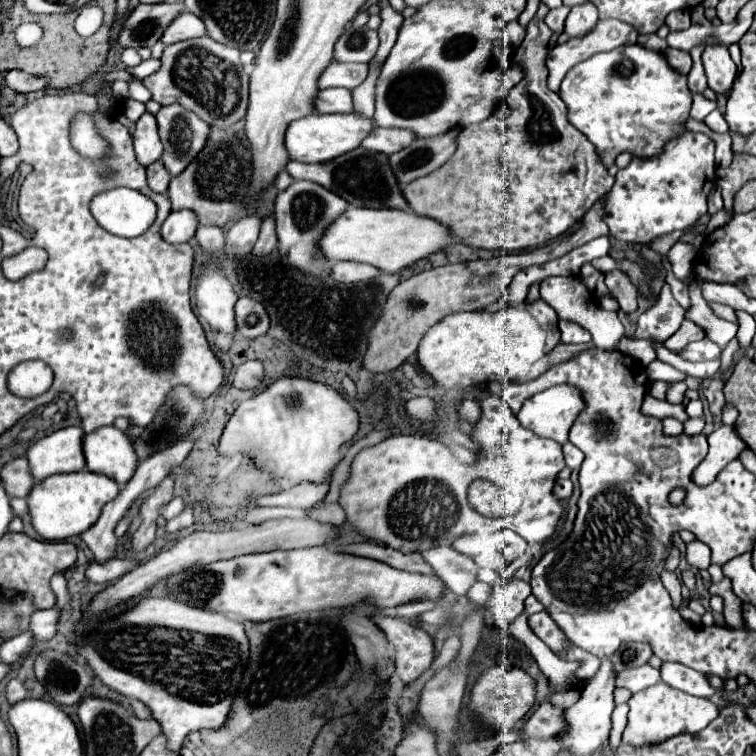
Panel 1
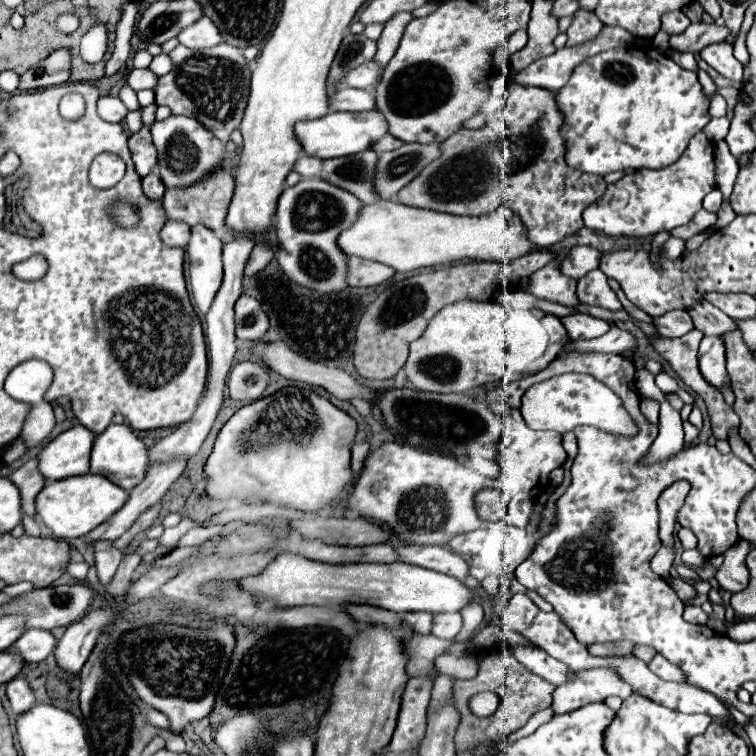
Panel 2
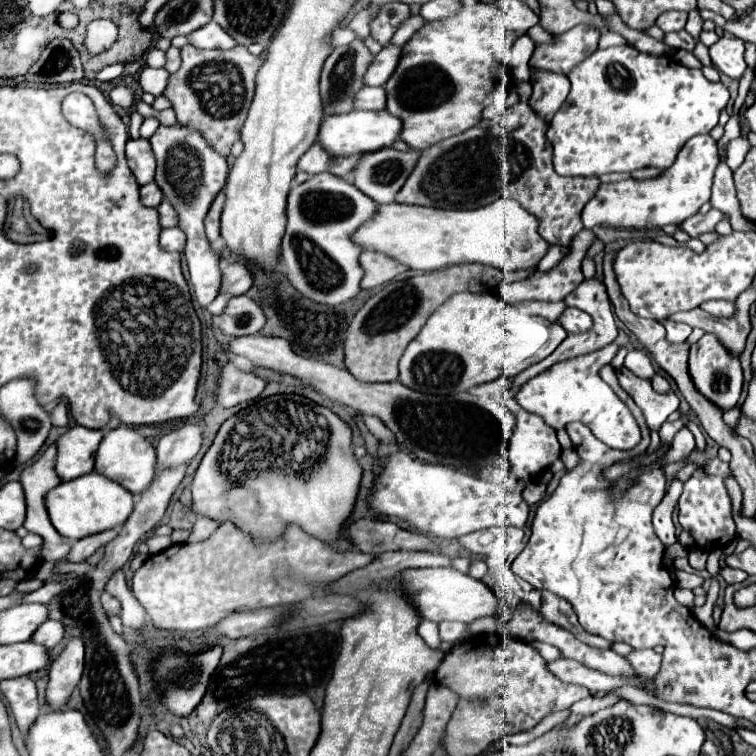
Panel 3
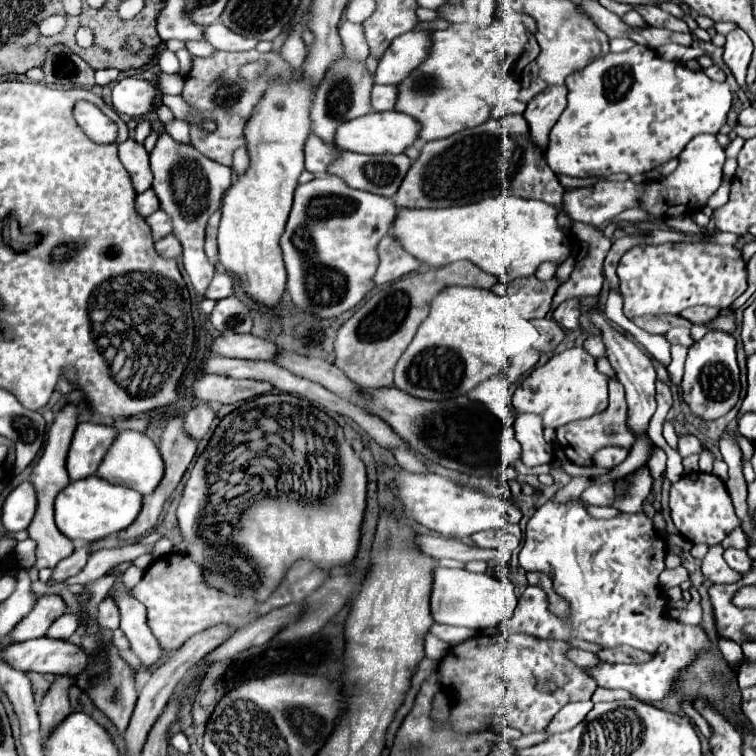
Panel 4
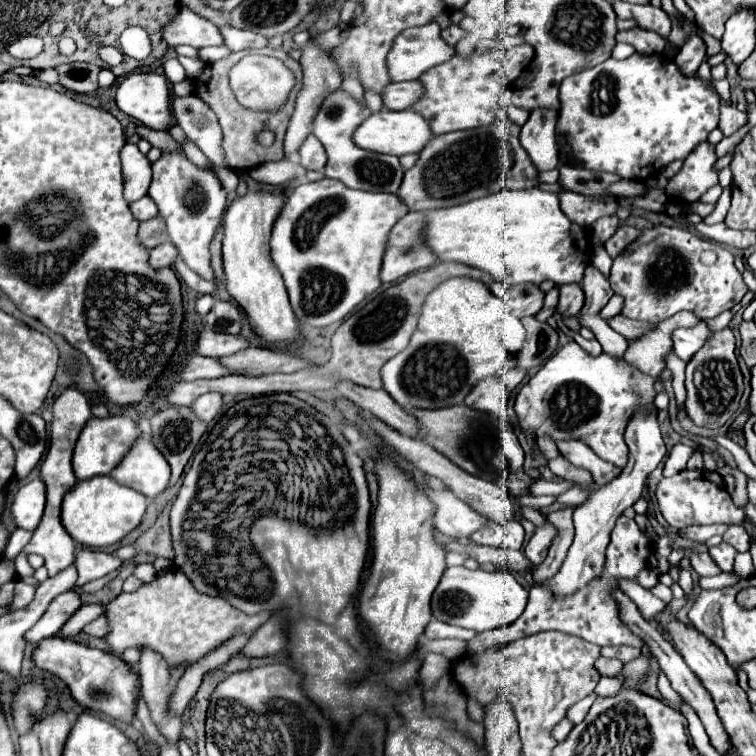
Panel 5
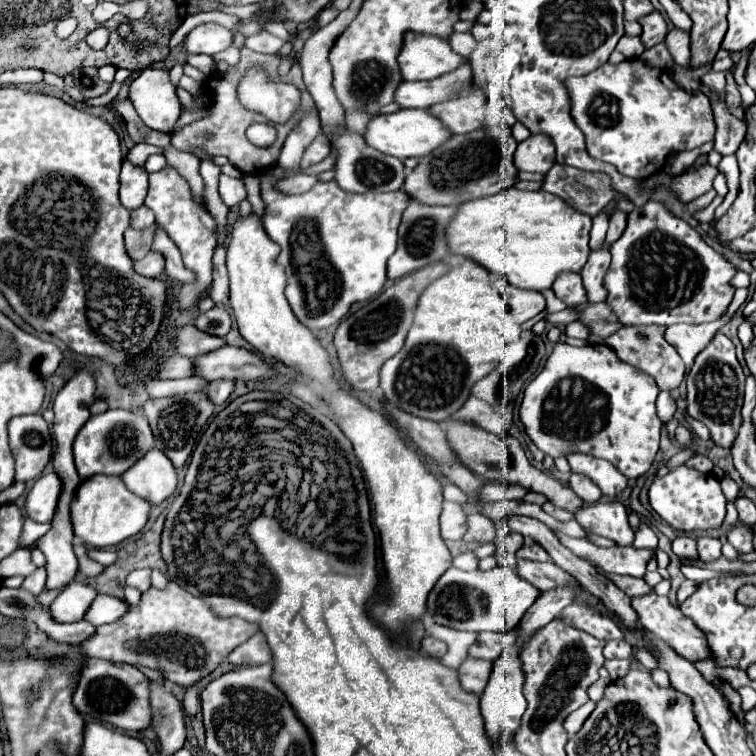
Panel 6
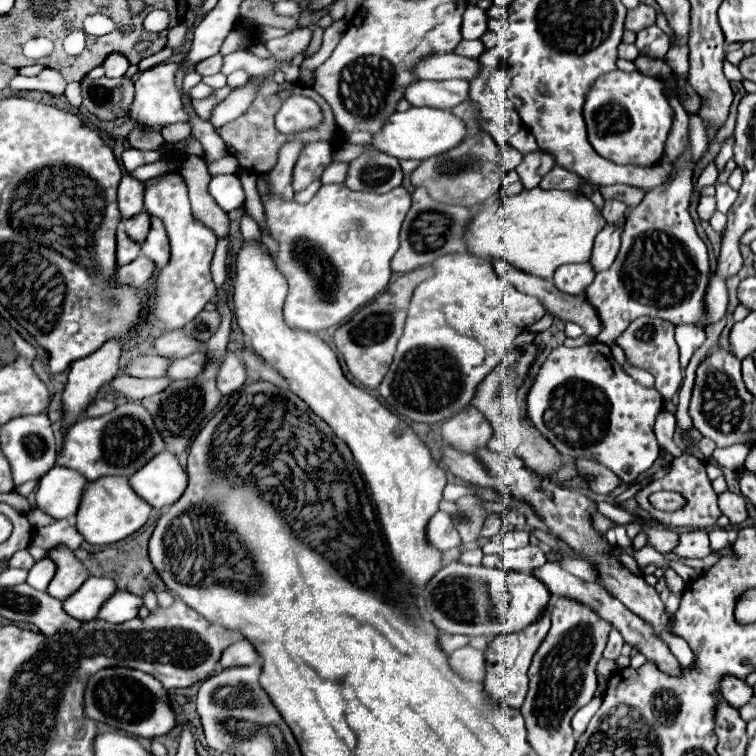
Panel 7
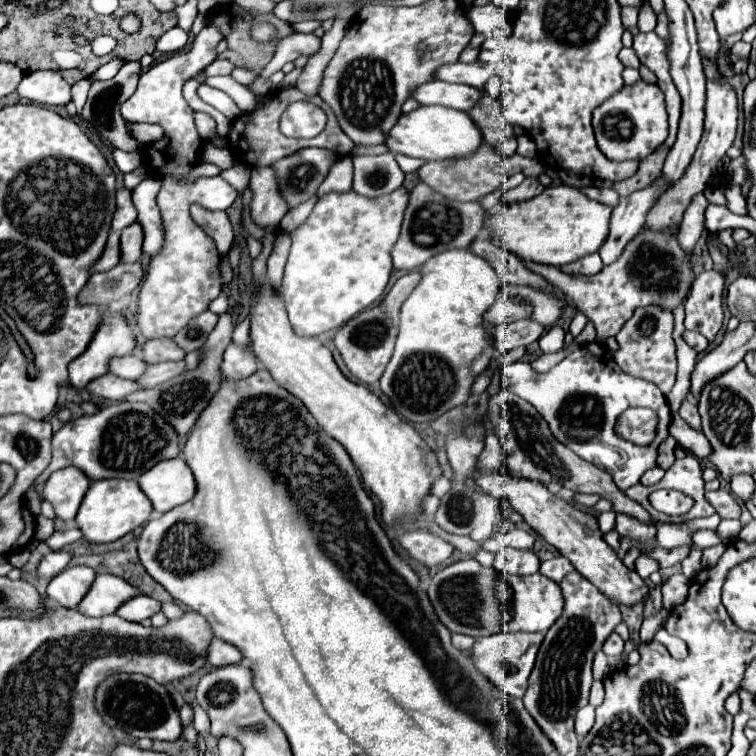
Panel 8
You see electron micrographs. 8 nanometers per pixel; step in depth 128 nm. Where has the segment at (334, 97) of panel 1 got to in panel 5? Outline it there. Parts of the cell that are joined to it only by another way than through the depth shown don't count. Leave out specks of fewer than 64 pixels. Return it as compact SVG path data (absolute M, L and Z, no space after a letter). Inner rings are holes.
M410 80L410 82L394 82L386 86L386 92L382 94L384 106L388 110L406 110L414 106L424 94L424 86L420 80Z

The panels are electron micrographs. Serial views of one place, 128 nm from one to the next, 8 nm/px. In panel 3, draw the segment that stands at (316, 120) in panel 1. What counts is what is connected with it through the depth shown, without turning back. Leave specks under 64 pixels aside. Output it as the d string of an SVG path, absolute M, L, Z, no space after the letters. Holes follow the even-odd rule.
M354 110L340 116L328 116L322 120L318 140L326 148L326 152L332 152L332 156L358 156L364 152L376 152L382 148L390 148L402 132L402 120L398 116L392 116L388 110L370 112L370 110Z

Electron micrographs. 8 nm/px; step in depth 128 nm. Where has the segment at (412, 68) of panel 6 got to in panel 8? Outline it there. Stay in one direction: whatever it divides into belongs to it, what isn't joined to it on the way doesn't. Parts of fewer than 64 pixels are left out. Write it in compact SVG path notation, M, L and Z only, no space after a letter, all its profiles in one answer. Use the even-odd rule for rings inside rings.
M478 60L472 62L472 64L462 64L462 62L446 64L446 66L438 68L438 72L436 72L438 80L468 84L468 86L474 86L478 90L482 90L482 86L492 76L496 76L496 70L490 64L484 64L484 62L478 62Z

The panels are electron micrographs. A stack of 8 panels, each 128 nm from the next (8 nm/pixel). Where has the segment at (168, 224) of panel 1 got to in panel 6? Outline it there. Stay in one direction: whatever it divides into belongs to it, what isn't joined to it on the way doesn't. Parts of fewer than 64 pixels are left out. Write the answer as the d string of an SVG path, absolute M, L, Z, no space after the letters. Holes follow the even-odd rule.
M148 252L142 260L134 262L134 270L146 278L158 278L164 272L164 258L158 252Z

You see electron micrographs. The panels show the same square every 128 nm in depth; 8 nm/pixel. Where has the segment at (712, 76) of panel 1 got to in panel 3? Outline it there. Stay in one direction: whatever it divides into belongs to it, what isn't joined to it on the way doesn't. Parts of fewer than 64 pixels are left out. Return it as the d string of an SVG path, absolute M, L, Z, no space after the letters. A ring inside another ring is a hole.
M722 36L714 46L710 46L710 58L720 72L728 74L734 80L740 80L748 68L744 60L744 50L746 50L744 40L734 36Z

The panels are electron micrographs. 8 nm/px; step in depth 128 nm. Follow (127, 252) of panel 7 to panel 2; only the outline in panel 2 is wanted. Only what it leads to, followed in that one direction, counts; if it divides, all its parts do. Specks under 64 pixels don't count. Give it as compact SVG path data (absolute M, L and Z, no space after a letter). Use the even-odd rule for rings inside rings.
M226 162L226 166L218 172L214 172L210 178L198 182L196 186L190 188L180 188L180 190L172 190L168 188L164 198L162 198L162 206L166 210L168 220L178 220L178 222L186 222L188 226L194 224L204 224L210 230L218 230L224 226L224 218L228 212L228 204L232 200L232 192L234 192L234 180L232 180L232 162Z

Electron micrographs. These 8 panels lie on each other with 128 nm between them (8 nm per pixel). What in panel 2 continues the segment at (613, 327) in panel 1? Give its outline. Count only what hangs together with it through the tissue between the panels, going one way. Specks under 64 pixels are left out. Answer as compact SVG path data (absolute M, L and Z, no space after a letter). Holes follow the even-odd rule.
M552 260L544 268L536 270L526 284L524 292L534 294L536 298L544 298L550 302L558 302L564 306L576 306L576 280L558 272L558 262Z

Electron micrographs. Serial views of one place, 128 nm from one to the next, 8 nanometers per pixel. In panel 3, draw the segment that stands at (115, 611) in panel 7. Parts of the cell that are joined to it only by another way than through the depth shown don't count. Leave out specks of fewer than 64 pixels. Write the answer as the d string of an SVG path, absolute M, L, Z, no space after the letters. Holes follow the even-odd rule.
M46 620L32 636L34 642L46 644L46 648L54 648L62 638L64 638L64 624L58 620Z

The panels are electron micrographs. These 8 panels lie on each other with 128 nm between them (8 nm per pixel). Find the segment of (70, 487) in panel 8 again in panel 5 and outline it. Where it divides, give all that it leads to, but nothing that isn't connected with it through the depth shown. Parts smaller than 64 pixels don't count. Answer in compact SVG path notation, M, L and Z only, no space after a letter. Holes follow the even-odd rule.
M36 478L24 484L12 504L12 516L20 528L34 530L44 514L46 506L46 484L42 478Z

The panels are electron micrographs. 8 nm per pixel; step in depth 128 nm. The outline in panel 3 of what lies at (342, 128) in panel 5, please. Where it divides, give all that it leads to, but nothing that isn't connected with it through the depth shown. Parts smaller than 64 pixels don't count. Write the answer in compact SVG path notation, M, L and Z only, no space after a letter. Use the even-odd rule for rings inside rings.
M354 40L346 46L338 46L332 50L332 54L326 58L326 62L322 66L322 76L320 76L320 96L322 96L324 118L332 116L332 114L346 114L346 112L354 110L354 96L364 86L364 74L366 74L370 62L372 62L372 54L360 40ZM394 148L362 154L352 172L352 184L378 204L392 204L414 170L418 156L420 152L416 150L398 152Z

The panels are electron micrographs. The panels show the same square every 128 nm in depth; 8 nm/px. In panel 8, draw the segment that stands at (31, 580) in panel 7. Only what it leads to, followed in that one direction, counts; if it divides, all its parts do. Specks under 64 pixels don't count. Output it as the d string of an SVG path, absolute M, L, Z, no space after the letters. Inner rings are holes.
M64 550L48 552L48 554L42 558L40 566L38 566L38 574L40 574L42 578L52 578L52 576L56 576L58 572L62 572L62 570L68 566L70 558L72 558L72 556L70 556L68 552L64 552Z

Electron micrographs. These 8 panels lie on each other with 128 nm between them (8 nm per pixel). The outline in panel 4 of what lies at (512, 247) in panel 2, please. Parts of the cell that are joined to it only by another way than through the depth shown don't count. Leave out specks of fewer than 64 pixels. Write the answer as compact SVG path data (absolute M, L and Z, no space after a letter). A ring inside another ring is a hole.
M498 194L468 206L410 210L400 208L392 224L392 236L418 260L428 266L446 266L468 260L488 274L512 282L514 278L532 276L542 262L560 266L568 260L574 240L558 226L558 210L542 200Z

